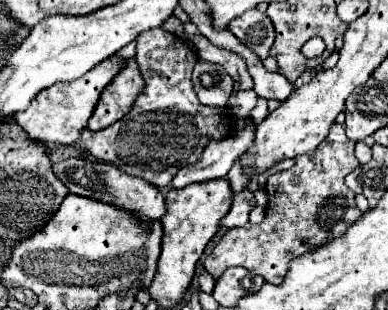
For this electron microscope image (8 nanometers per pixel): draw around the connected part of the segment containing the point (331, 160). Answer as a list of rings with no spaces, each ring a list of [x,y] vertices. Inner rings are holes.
[[[332,124],[326,140],[316,148],[316,152],[308,154],[308,158],[312,160],[308,160],[306,168],[294,166],[268,178],[268,206],[262,224],[246,224],[242,228],[226,230],[222,240],[204,260],[204,268],[214,280],[218,280],[226,268],[242,266],[270,284],[280,284],[294,258],[324,242],[340,238],[350,224],[360,220],[362,212],[354,204],[354,192],[344,184],[344,178],[360,166],[354,156],[354,142],[344,134],[344,124]]]

